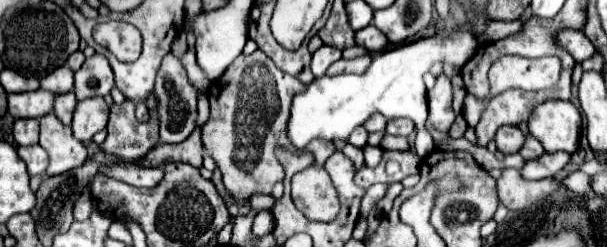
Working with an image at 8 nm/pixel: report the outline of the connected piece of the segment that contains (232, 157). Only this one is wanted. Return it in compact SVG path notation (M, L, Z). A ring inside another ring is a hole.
M254 51L252 55L242 53L218 81L210 83L210 89L208 89L210 119L202 127L202 143L208 155L216 161L218 169L222 171L222 181L226 191L236 201L248 201L254 193L270 195L274 183L284 179L284 169L274 155L274 147L276 145L288 147L286 127L288 127L290 103L292 103L292 97L298 95L300 91L306 91L306 85L300 79L280 71L274 65L274 61L262 51Z

